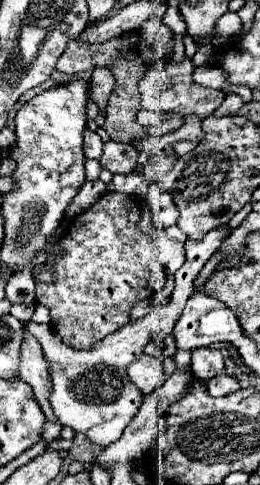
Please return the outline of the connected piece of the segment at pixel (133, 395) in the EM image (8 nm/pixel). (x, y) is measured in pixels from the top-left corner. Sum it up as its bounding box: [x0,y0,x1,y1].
[26,225,232,447]

